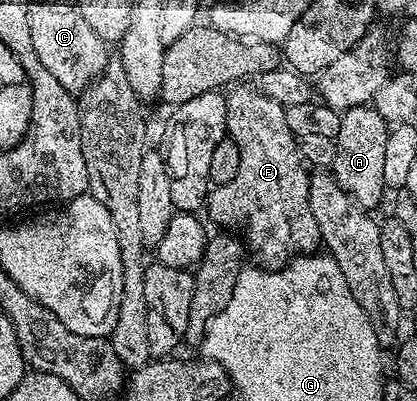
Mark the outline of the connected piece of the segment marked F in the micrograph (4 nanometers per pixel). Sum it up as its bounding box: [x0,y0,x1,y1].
[205,84,321,271]

